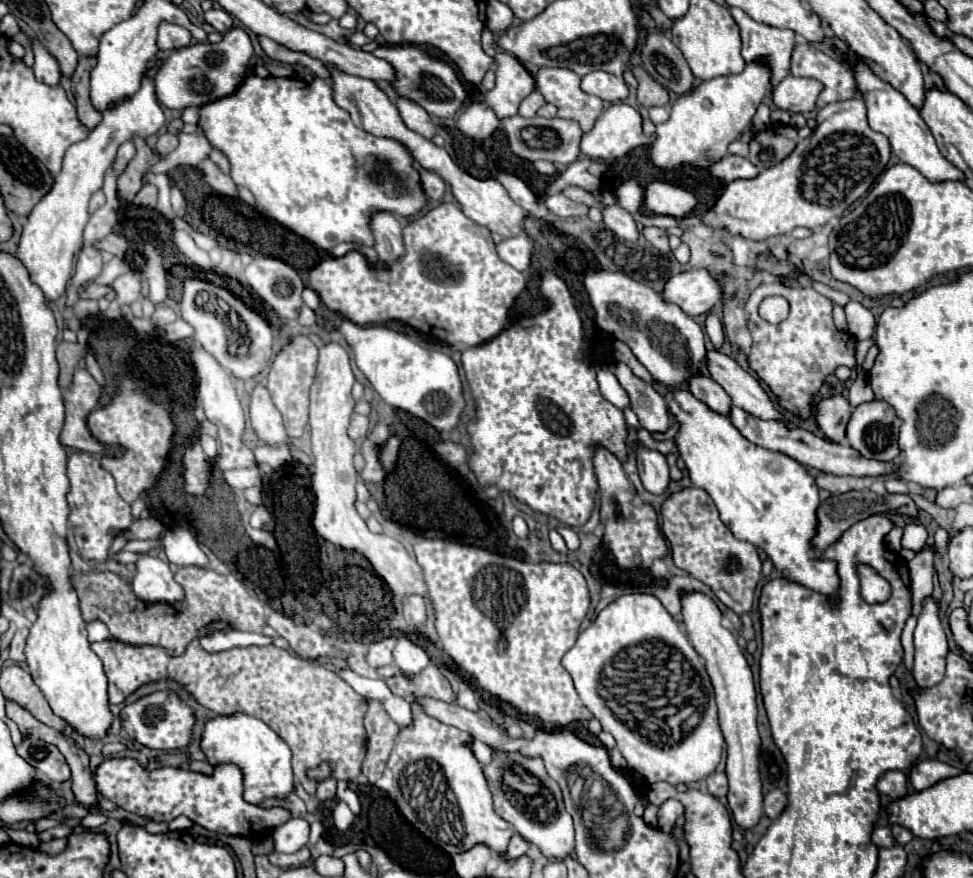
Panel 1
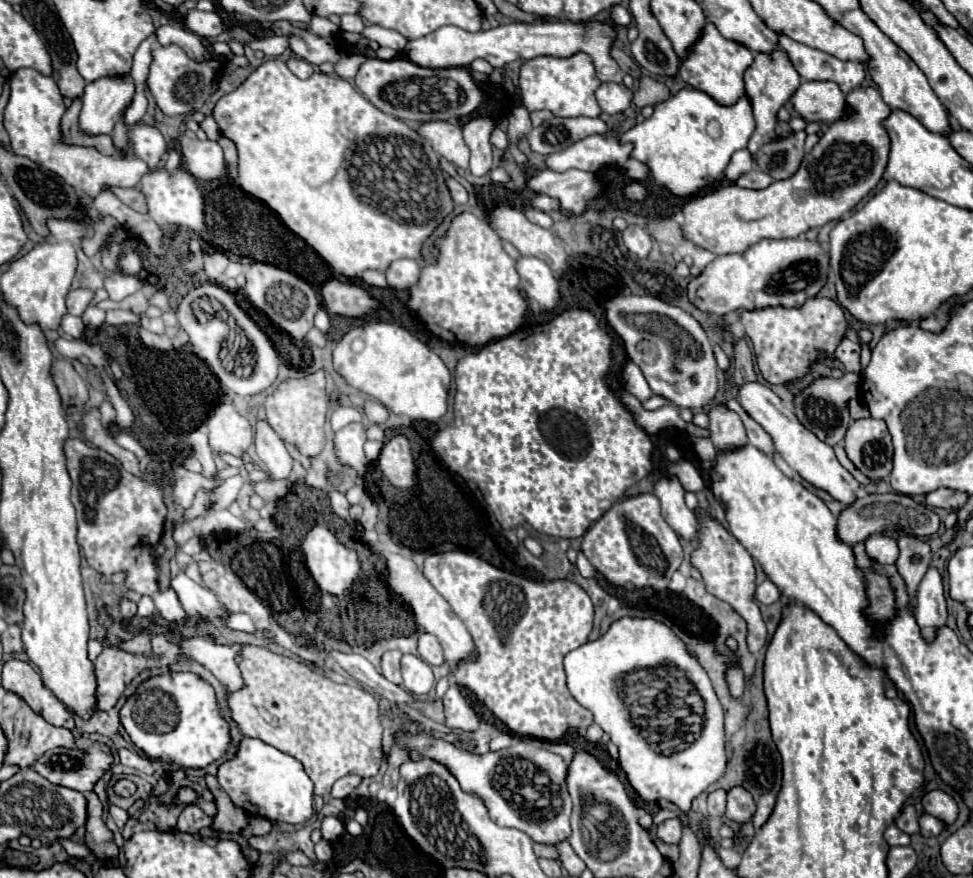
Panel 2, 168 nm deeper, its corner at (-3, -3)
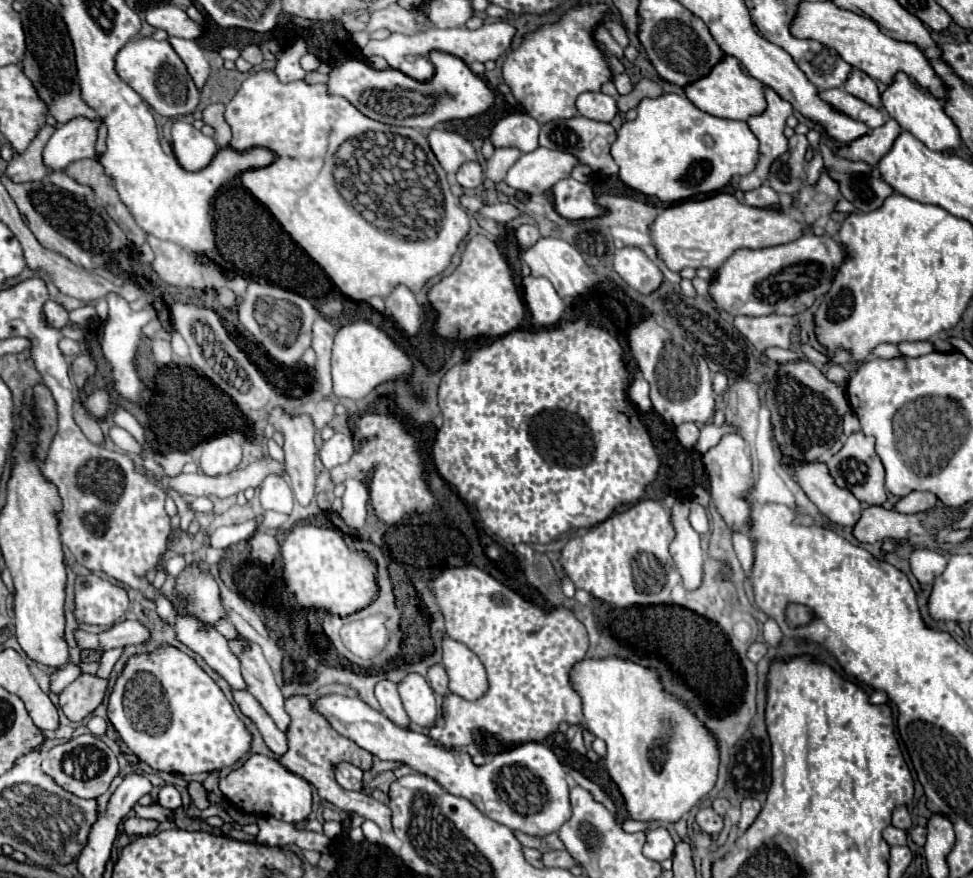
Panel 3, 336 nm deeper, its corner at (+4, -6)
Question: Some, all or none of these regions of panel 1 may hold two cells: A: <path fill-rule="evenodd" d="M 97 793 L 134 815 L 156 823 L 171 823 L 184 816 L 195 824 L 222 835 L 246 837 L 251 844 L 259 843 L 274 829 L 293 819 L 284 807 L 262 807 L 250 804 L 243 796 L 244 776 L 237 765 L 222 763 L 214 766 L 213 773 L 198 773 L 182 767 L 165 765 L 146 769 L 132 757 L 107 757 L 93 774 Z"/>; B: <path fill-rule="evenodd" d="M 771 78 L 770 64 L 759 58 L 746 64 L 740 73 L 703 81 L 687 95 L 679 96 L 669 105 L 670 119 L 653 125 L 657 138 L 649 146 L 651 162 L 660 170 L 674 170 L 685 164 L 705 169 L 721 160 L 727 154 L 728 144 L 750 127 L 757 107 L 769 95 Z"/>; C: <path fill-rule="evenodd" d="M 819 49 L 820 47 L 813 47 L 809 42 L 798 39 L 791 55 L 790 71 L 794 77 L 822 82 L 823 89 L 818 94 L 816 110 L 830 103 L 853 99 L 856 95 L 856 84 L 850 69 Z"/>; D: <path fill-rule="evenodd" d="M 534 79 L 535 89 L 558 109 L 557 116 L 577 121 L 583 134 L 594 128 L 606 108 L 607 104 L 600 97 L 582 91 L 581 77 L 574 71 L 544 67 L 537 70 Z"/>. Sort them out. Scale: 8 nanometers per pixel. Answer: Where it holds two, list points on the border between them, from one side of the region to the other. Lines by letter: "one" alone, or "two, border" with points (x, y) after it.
A: one
B: one
C: one
D: one

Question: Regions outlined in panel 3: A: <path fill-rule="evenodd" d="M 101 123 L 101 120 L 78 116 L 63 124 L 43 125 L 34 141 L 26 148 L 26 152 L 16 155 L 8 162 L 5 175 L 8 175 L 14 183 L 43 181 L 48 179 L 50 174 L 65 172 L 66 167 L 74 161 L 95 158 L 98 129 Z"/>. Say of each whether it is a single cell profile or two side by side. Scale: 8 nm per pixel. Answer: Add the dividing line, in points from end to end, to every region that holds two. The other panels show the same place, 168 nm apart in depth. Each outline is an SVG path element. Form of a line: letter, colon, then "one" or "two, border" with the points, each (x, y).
A: two, border (57, 125), (55, 131), (45, 143), (42, 152), (43, 162), (54, 172)

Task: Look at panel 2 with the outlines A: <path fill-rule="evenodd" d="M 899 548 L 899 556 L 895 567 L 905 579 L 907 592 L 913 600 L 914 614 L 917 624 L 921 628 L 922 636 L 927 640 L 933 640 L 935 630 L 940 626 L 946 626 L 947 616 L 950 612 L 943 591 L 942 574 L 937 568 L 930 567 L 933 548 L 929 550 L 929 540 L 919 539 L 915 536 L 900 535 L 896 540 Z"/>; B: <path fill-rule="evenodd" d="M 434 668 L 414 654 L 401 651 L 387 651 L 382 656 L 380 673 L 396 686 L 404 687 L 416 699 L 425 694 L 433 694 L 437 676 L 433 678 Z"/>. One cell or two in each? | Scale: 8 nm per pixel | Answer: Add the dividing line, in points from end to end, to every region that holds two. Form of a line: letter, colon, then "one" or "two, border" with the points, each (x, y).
A: two, border (929, 566), (918, 583), (914, 600)
B: two, border (402, 655), (400, 657), (399, 669), (404, 686)

